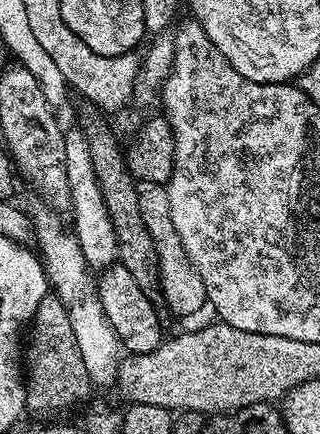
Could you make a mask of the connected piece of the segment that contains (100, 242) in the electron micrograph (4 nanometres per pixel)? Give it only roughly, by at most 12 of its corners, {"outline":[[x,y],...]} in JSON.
{"outline":[[85,133],[65,135],[71,226],[85,265],[118,261]]}

